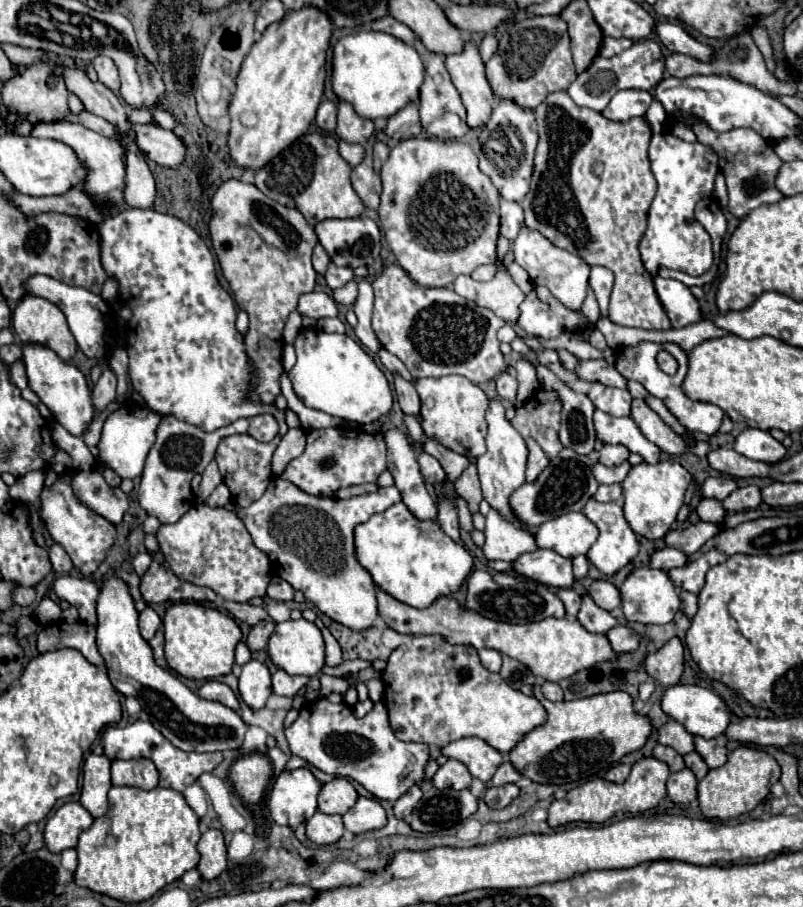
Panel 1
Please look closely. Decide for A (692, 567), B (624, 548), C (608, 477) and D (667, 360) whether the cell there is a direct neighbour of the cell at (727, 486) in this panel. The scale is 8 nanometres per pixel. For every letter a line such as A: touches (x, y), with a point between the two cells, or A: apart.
A: apart
B: apart
C: apart
D: apart

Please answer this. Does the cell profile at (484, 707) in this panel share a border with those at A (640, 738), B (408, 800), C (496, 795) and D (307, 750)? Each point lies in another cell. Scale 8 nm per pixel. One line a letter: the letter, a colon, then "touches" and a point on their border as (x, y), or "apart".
A: touches (535, 727)
B: apart
C: apart
D: touches (395, 733)

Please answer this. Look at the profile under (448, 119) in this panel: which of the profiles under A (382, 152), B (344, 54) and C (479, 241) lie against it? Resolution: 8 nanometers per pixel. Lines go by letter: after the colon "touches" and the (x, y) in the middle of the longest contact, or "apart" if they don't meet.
A: apart
B: touches (423, 79)
C: touches (443, 139)

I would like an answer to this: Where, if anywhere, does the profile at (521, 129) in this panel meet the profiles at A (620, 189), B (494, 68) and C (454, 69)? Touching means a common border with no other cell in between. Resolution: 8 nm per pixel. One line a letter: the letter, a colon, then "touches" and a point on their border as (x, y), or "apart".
A: touches (534, 155)
B: touches (516, 103)
C: touches (490, 115)

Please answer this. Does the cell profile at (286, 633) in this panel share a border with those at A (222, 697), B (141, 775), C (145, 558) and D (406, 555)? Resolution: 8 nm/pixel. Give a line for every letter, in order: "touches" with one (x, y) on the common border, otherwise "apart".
A: apart
B: apart
C: apart
D: apart

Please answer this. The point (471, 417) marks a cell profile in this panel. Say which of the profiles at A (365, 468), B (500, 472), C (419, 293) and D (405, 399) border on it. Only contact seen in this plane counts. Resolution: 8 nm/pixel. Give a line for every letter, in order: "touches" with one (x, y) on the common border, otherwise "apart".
A: apart
B: touches (486, 430)
C: touches (450, 374)
D: touches (420, 401)

